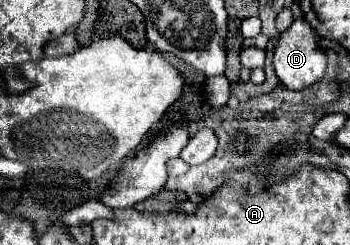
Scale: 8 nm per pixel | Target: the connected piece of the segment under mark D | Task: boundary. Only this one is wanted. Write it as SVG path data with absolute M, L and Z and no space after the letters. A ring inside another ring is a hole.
M296 19L292 27L280 35L278 45L274 49L274 71L280 83L290 91L302 91L318 83L326 71L326 61L326 55L318 47L318 35L314 35L314 29L310 29L304 19Z

